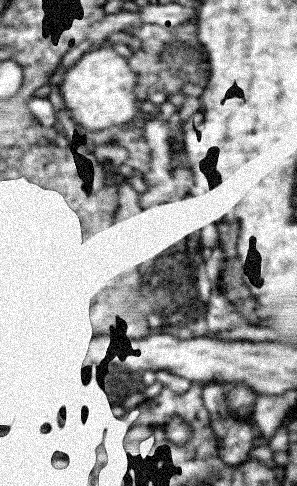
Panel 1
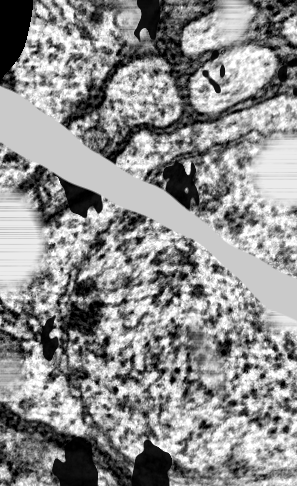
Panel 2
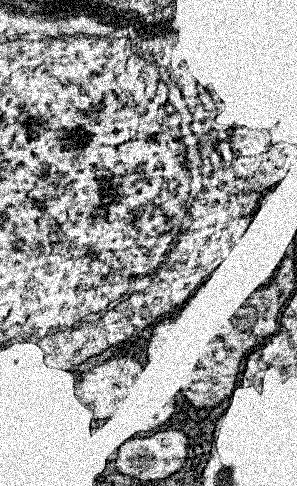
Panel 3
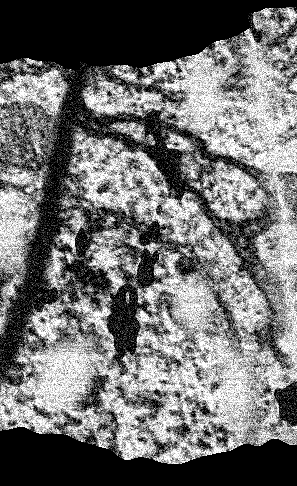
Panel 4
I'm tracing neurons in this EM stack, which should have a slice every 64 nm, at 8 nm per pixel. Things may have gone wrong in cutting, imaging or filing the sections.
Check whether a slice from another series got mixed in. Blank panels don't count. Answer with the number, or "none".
1

